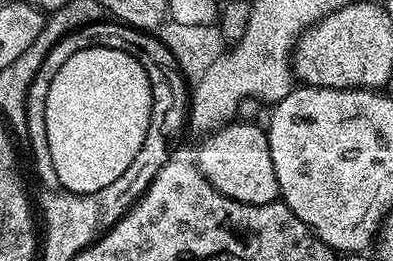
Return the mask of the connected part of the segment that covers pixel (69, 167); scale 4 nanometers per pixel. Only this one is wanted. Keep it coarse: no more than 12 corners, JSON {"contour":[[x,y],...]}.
{"contour":[[79,50],[47,93],[58,185],[93,192],[137,161],[151,82]]}

